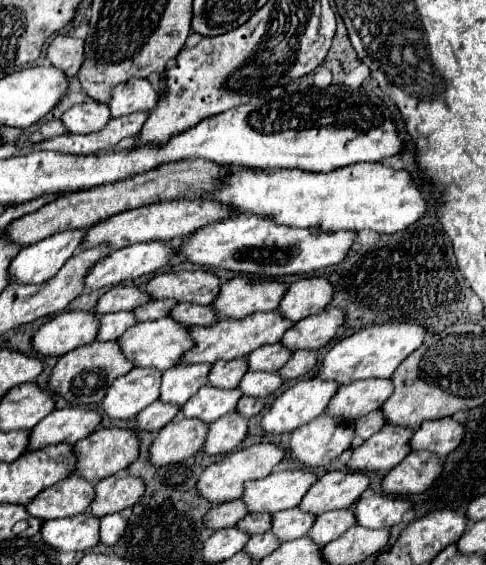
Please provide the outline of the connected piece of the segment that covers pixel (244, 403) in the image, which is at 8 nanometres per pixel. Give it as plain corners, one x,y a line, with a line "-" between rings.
242,396
242,398
238,400
236,412
238,412
238,414
242,414
242,416
246,416
246,418
250,418
250,416
258,414
258,412
262,410
262,406
264,406
264,402
258,402
256,398
248,398
248,396

